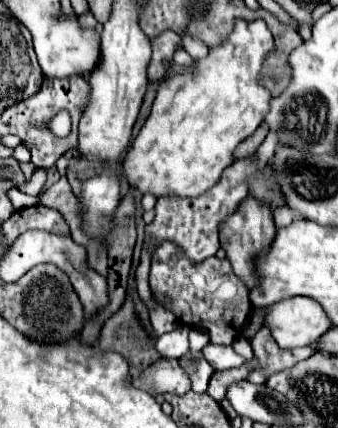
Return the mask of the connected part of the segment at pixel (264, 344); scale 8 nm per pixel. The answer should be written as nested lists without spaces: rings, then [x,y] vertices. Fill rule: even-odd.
[[[261,327],[255,333],[255,337],[251,339],[251,347],[253,347],[255,357],[259,359],[257,369],[249,375],[251,383],[267,383],[267,379],[273,373],[291,369],[295,363],[313,355],[311,347],[295,347],[291,351],[279,349],[275,339],[271,339],[271,333],[267,331],[267,327]]]

